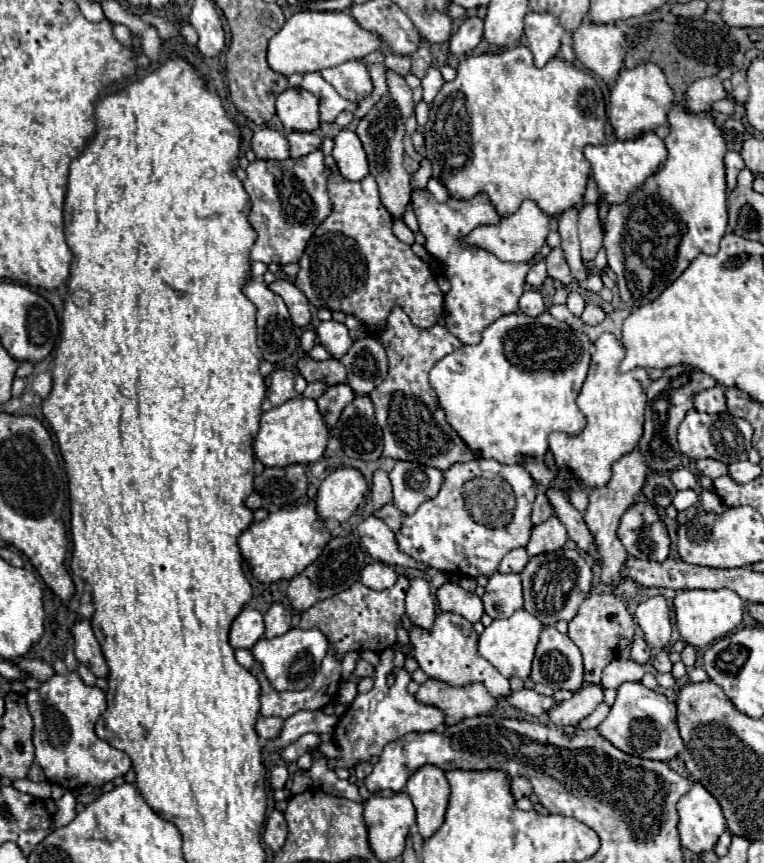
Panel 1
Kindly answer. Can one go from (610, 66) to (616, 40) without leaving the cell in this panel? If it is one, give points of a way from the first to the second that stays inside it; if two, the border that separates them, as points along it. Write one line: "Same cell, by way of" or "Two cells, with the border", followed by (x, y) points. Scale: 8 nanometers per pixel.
Same cell, by way of (614, 53)

